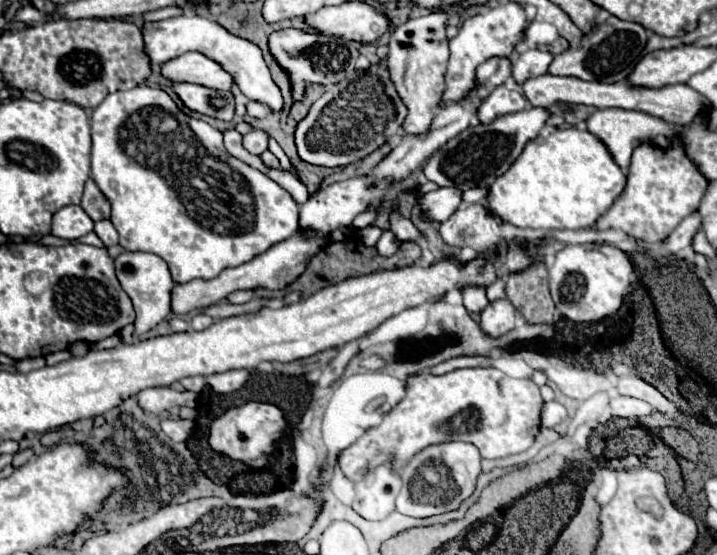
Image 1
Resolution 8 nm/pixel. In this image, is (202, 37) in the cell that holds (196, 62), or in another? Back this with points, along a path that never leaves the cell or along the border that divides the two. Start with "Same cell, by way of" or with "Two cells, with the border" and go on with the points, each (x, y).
Two cells, with the border (162, 66), (166, 61), (179, 57), (188, 51), (199, 51), (206, 55), (208, 59), (218, 63), (224, 71), (230, 73), (234, 78), (234, 83)

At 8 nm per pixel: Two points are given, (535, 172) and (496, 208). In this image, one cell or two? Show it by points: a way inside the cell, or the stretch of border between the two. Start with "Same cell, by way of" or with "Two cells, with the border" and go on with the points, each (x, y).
Same cell, by way of (521, 197)

